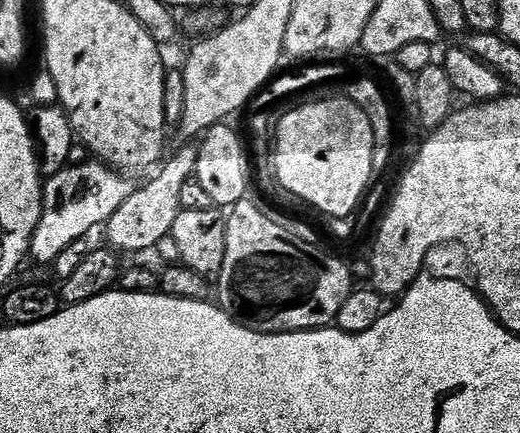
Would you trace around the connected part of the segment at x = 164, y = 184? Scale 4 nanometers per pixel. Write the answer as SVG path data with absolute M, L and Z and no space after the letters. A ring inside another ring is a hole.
M184 143L170 160L158 169L159 173L141 188L136 187L126 198L124 204L110 217L105 227L108 245L125 254L125 252L143 252L157 245L170 235L173 223L182 210L181 191L185 181L194 177L199 159L199 148L194 143Z

